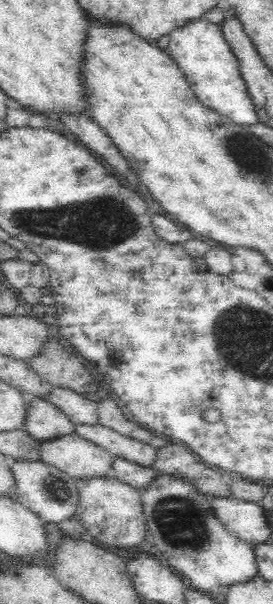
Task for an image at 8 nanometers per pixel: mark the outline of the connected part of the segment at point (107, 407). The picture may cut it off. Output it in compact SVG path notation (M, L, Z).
M105 397L98 403L98 422L99 424L110 427L118 431L121 435L126 435L131 439L142 441L153 445L153 447L161 447L167 443L162 435L155 434L150 430L145 429L139 423L125 418L125 415L117 405L115 399Z

